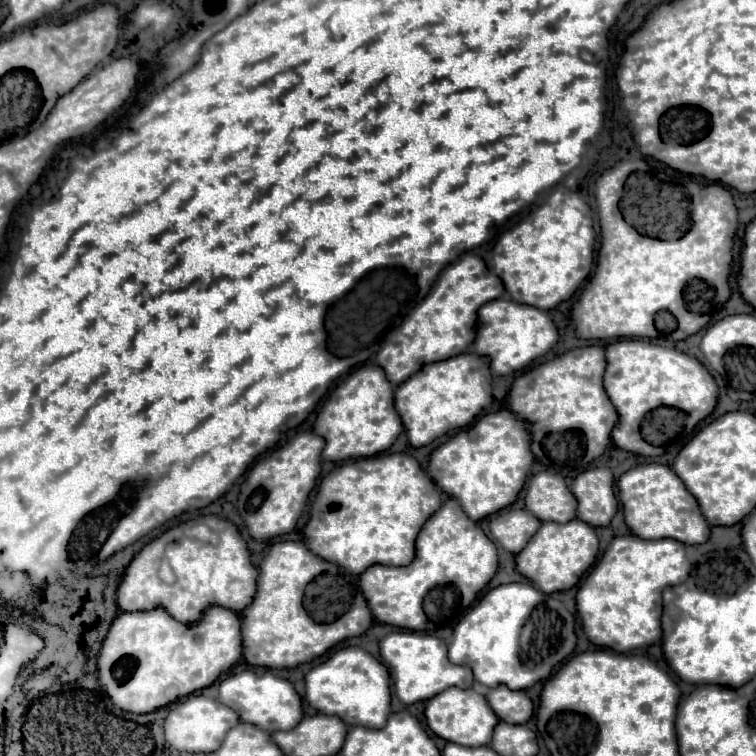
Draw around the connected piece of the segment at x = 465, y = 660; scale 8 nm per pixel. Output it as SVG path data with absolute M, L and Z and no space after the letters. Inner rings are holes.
M502 584L492 588L484 598L480 598L466 616L454 628L452 642L448 644L448 656L452 664L470 668L474 680L484 686L504 684L510 690L526 690L538 680L546 680L552 670L572 654L576 646L574 616L564 608L564 604L532 584ZM532 612L546 612L546 628L536 628L532 644L522 650L520 634Z

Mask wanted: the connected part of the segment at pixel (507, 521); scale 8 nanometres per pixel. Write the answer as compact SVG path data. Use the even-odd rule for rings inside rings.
M506 510L490 520L490 532L494 540L508 552L518 554L538 530L536 520L528 510Z

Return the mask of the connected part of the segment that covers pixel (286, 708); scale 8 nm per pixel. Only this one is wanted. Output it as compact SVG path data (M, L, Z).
M244 670L228 676L220 682L218 700L222 700L222 704L226 704L228 708L234 708L240 720L246 720L248 724L258 724L258 728L266 728L266 732L290 730L302 718L302 704L294 686L288 680L274 676L272 672Z

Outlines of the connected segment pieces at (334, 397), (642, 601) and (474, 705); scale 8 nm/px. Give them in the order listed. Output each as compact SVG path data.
M363 364L344 377L330 392L316 416L314 432L326 440L322 460L342 462L348 458L366 458L388 450L402 432L400 416L394 410L392 384L382 368Z
M634 534L614 538L606 552L602 554L600 562L592 568L592 582L590 574L580 584L576 594L576 610L582 620L582 630L588 640L596 646L610 648L614 652L630 652L634 648L650 646L660 640L660 616L662 616L662 590L676 582L684 582L690 574L690 562L686 560L684 544L678 540L642 540Z
M448 688L446 692L440 692L438 696L430 698L426 702L424 708L424 716L426 716L426 724L428 728L448 740L448 742L456 742L462 746L486 746L490 742L492 730L498 724L496 714L490 710L490 706L486 704L484 696L474 692L472 688L468 690L460 690L460 688Z

